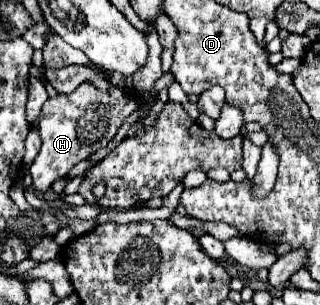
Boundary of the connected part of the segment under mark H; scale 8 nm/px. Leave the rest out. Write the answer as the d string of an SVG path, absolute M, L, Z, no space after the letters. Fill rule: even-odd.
M81 83L69 95L49 97L41 107L39 117L39 135L41 135L41 151L29 167L33 175L33 189L45 193L51 189L55 179L61 179L69 173L69 169L99 149L103 149L119 131L123 121L139 109L139 101L135 101L135 93L123 91L119 87L111 87L109 91L99 91L93 83Z

